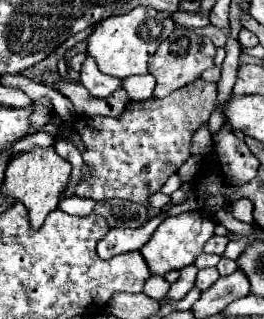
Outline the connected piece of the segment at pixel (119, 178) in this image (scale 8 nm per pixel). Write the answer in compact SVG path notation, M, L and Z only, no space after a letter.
M197 78L195 82L183 86L181 90L173 92L167 98L149 98L145 102L127 102L125 112L121 118L81 118L77 116L71 122L63 122L58 115L52 114L51 120L41 129L53 136L63 136L71 140L83 154L85 164L93 168L93 176L87 182L77 186L79 196L87 196L93 200L109 200L109 198L123 198L131 202L139 202L149 206L149 196L159 192L161 186L167 182L171 174L179 170L179 166L191 156L191 142L195 130L207 124L213 108L217 104L217 84L209 84L207 80Z

